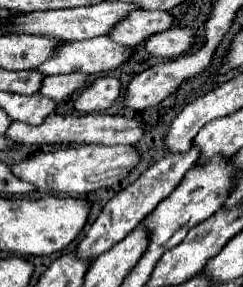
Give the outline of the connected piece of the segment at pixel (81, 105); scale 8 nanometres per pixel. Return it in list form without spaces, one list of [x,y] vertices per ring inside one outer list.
[[[102,76],[96,78],[88,88],[80,92],[80,96],[74,102],[74,108],[82,114],[94,114],[100,110],[108,110],[114,100],[120,96],[122,82],[114,76]]]

